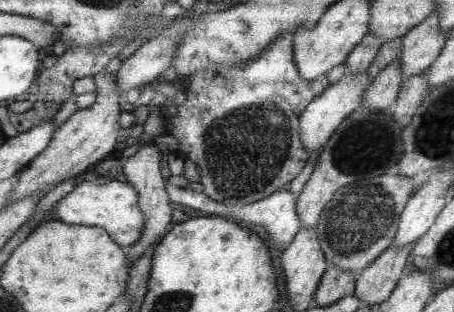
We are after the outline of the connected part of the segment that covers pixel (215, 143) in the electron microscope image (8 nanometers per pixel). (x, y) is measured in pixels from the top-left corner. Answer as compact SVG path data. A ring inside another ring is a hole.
M292 32L282 34L282 37L277 37L264 51L246 63L222 67L218 71L209 68L206 72L192 73L191 81L185 87L184 103L179 104L177 115L169 120L172 122L172 132L168 134L180 145L180 149L171 155L190 159L200 167L203 193L214 201L234 206L272 196L302 172L310 158L302 142L301 113L314 97L320 96L330 85L326 75L312 81L302 77L295 61L293 39ZM199 121L209 128L198 129Z

